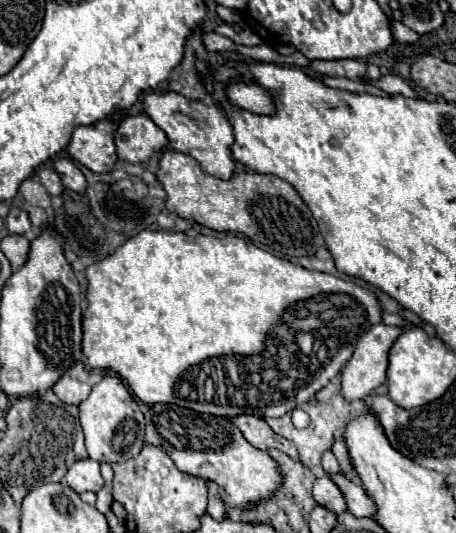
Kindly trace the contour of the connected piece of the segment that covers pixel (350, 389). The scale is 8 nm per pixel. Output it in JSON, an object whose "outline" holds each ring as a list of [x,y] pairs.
{"outline":[[[378,323],[378,325],[372,325],[368,329],[368,333],[364,333],[360,337],[360,343],[356,345],[356,351],[354,355],[350,357],[348,365],[344,365],[342,369],[342,393],[348,401],[352,399],[364,399],[368,393],[372,393],[378,385],[386,383],[386,371],[388,371],[388,353],[390,353],[390,347],[394,345],[394,341],[408,329],[408,327],[420,327],[424,329],[428,335],[434,335],[434,327],[430,323],[420,323],[420,325],[414,325],[414,323],[408,323],[406,327],[388,327],[384,323]]]}

